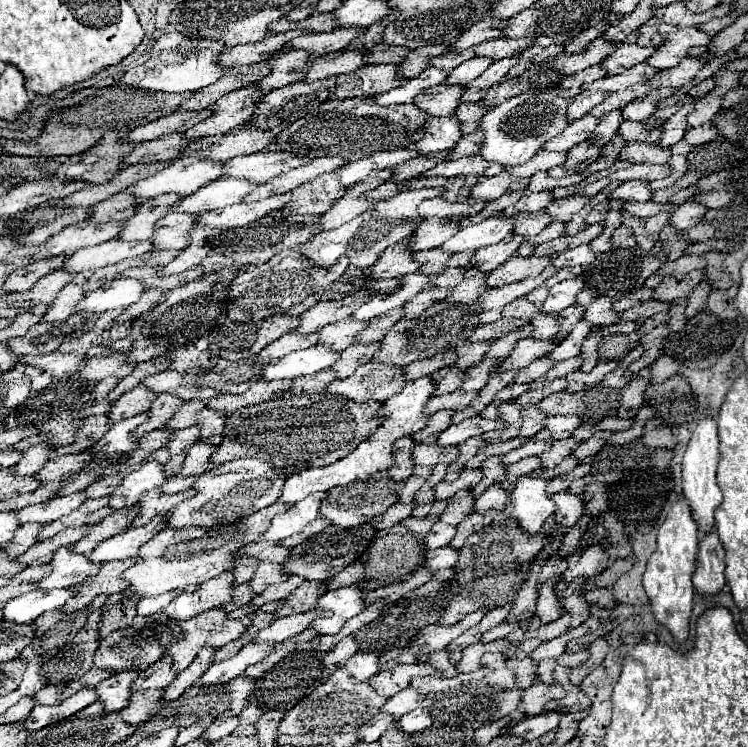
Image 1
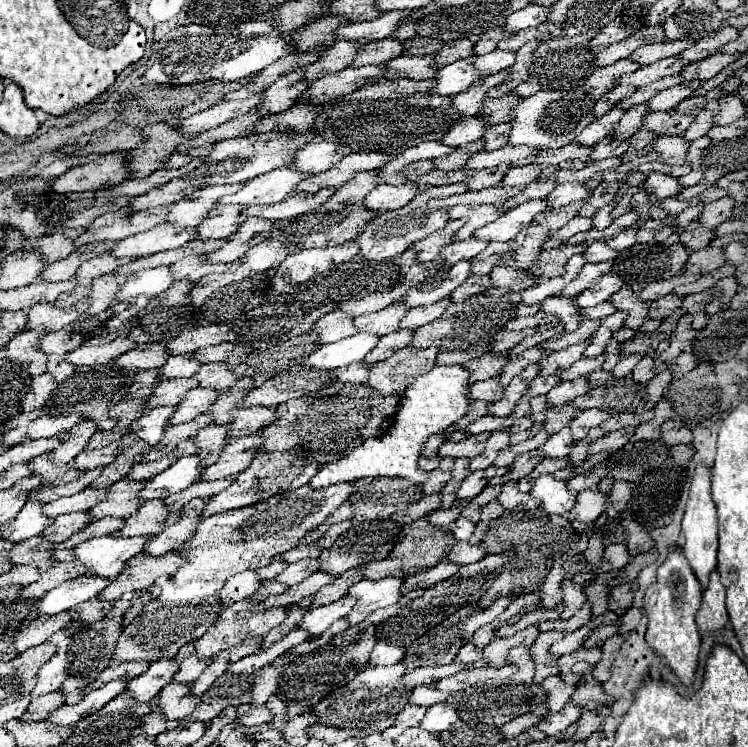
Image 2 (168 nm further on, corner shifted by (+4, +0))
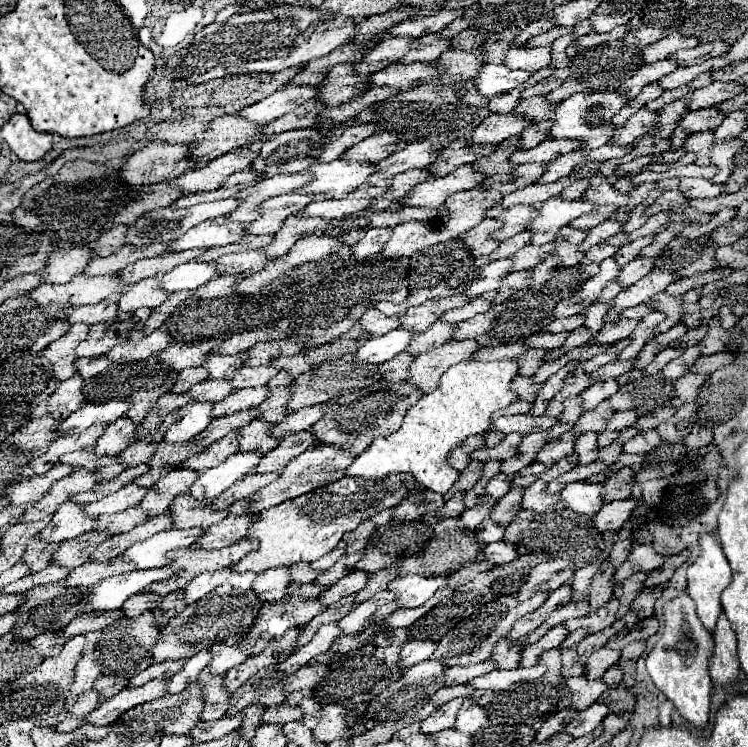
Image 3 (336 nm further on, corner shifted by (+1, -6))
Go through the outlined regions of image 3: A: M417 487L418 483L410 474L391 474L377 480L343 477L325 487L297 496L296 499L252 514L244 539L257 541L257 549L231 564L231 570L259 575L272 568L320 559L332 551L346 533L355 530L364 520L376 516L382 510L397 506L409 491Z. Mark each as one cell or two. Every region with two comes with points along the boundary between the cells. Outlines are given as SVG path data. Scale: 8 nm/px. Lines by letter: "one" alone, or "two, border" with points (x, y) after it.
A: one

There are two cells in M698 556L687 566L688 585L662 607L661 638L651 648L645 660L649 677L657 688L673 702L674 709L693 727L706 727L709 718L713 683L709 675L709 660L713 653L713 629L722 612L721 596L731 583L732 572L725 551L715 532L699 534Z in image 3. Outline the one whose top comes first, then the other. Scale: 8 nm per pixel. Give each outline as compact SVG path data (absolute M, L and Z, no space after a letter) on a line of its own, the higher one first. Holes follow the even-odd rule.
M703 531L699 534L698 556L692 564L687 566L687 591L696 604L697 617L710 633L713 632L717 618L722 612L721 596L724 589L731 583L732 572L725 551L721 547L715 532Z
M681 590L662 607L661 638L651 648L645 660L649 677L657 688L673 702L674 709L693 727L706 727L709 718L713 683L709 675L709 660L713 653L713 634L697 617L696 604L687 590Z

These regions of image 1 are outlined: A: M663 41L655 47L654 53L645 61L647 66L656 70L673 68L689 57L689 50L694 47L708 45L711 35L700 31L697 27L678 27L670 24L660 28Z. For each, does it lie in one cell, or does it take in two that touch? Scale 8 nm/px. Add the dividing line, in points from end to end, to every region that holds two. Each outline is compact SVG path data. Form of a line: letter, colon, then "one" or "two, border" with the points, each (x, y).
A: one

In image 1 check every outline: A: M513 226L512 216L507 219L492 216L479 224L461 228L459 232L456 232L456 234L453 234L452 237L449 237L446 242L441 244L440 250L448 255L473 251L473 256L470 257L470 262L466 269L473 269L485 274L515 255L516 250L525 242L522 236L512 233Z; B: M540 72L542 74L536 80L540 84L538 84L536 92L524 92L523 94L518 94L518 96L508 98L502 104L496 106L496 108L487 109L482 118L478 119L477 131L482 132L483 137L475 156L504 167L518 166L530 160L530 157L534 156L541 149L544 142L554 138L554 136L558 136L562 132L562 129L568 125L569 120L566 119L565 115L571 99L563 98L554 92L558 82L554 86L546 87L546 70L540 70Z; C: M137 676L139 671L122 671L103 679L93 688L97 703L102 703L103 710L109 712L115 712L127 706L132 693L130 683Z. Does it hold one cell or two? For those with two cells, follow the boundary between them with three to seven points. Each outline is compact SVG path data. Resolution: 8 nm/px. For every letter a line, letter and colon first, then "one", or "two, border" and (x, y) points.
A: two, border (511, 233), (496, 243), (479, 247), (473, 251)
B: one
C: one

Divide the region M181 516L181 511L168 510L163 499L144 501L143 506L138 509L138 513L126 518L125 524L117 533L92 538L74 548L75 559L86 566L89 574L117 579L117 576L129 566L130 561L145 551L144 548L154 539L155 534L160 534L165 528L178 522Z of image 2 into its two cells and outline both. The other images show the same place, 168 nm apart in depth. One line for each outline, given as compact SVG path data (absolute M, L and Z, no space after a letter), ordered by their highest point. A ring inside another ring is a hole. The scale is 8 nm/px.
M163 499L144 501L138 513L125 519L125 524L117 531L117 535L135 537L160 534L165 528L178 522L181 516L181 511L168 510Z
M117 533L87 540L74 548L75 559L86 566L87 573L117 579L134 557L139 557L154 539L153 534L121 537Z

